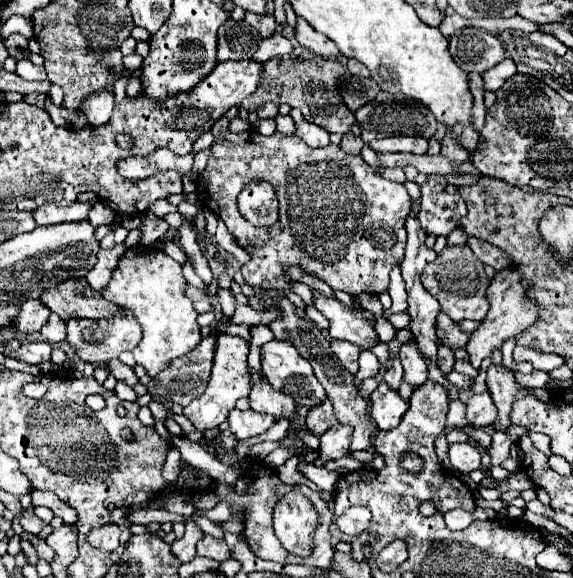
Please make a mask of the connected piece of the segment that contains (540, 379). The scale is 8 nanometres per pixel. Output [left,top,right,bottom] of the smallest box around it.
[516,369,550,389]

